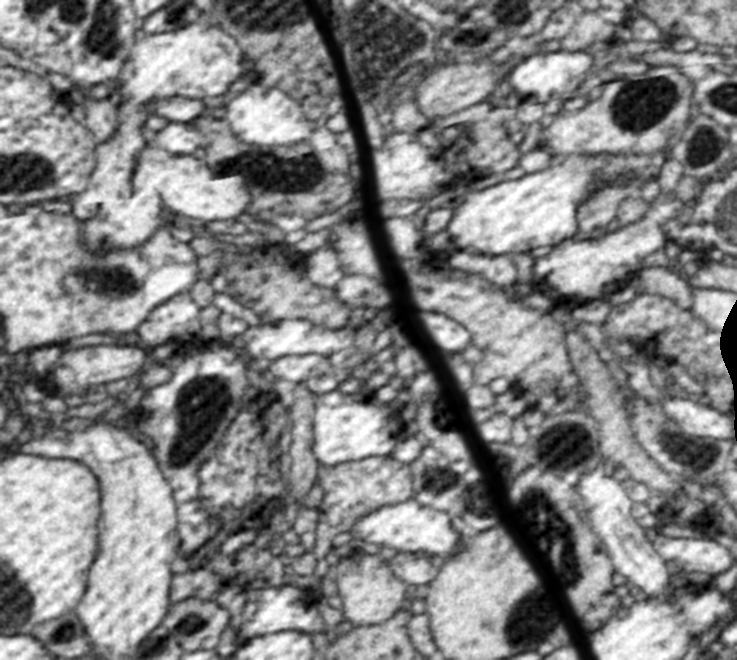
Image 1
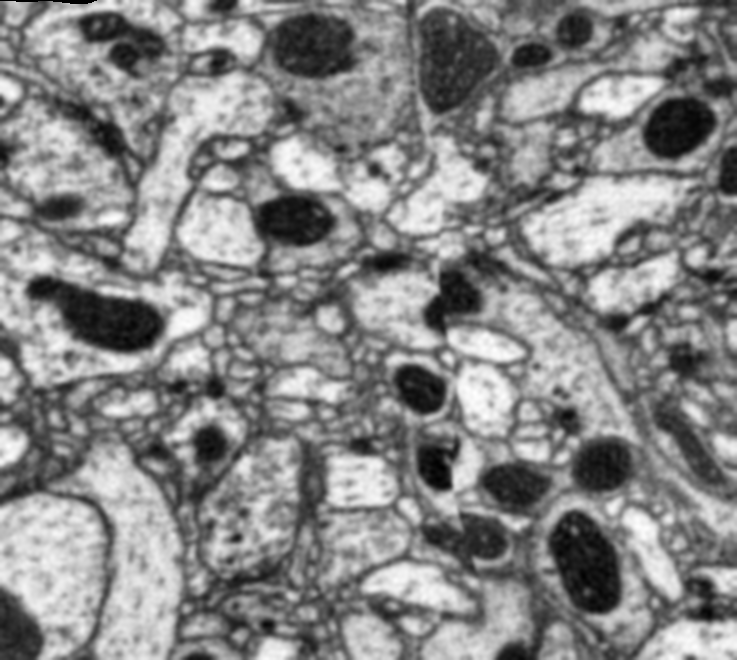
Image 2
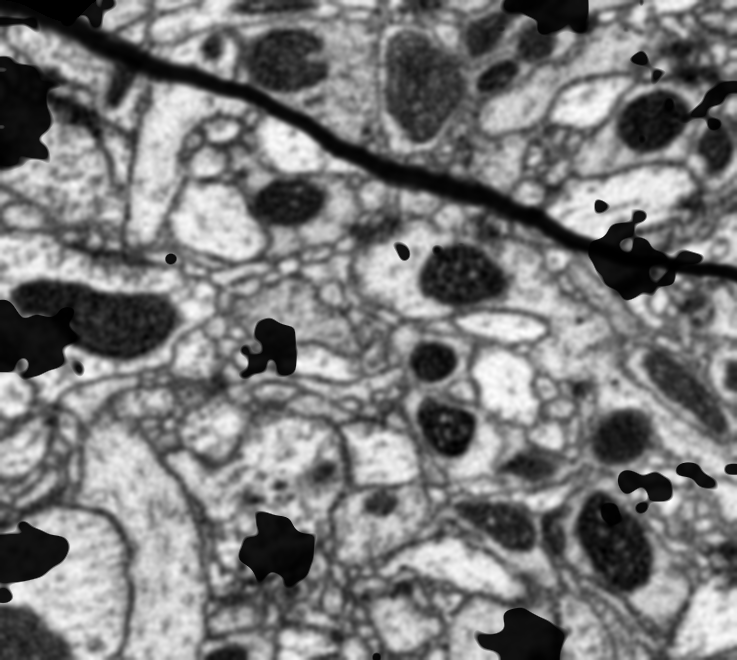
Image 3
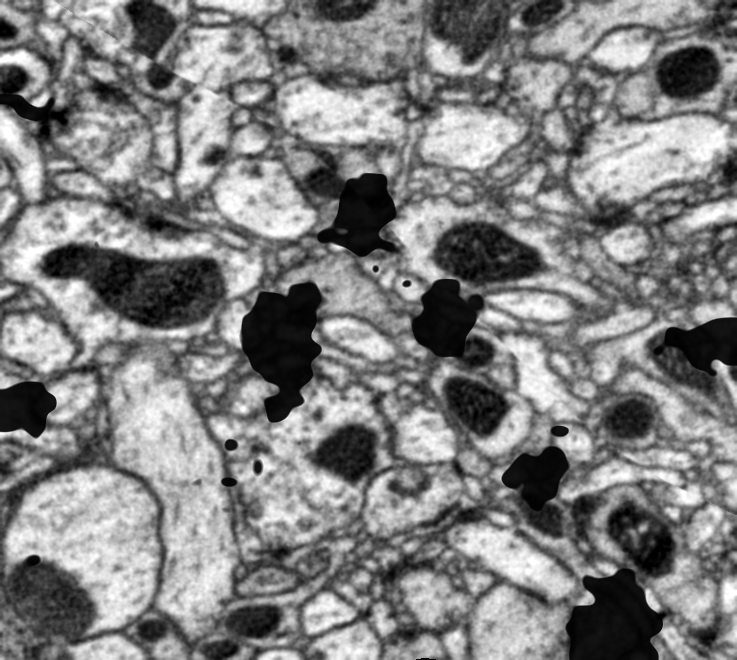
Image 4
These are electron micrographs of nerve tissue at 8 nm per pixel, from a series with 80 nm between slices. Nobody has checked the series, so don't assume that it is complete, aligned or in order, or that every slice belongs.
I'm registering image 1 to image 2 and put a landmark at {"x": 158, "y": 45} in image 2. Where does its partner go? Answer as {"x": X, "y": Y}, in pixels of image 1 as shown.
{"x": 112, "y": 8}

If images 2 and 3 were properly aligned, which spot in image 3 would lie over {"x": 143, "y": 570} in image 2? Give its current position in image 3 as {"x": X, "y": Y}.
{"x": 162, "y": 573}

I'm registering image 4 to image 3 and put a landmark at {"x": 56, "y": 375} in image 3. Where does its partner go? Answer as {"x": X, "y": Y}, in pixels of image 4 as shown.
{"x": 92, "y": 336}

